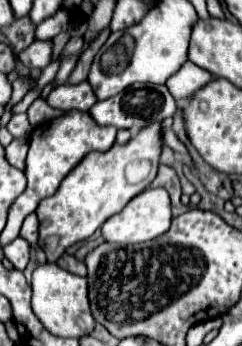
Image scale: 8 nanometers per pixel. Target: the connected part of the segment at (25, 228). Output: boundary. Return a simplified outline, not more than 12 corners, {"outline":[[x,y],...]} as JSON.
{"outline":[[28,214],[22,224],[22,238],[38,246],[38,218]]}

